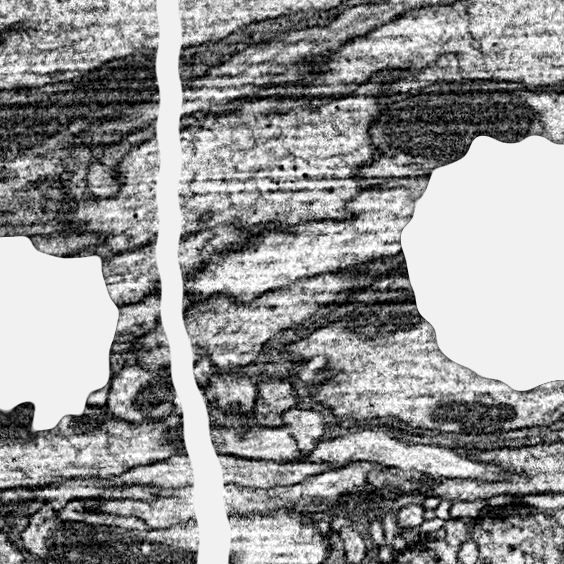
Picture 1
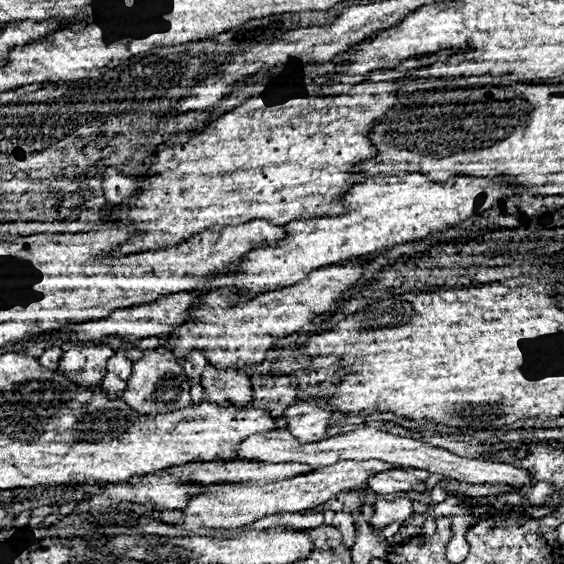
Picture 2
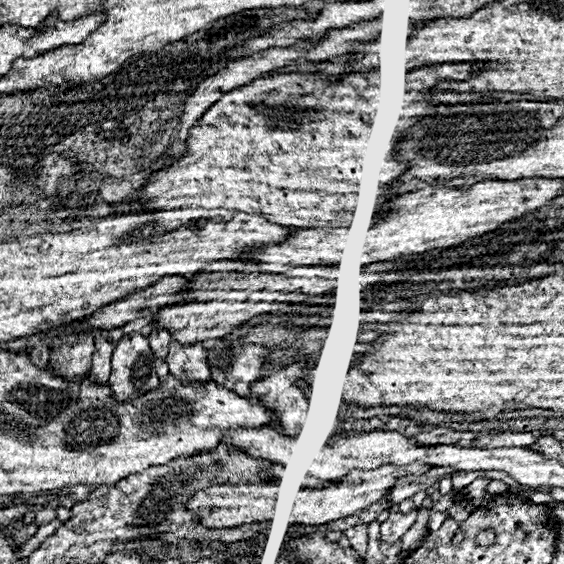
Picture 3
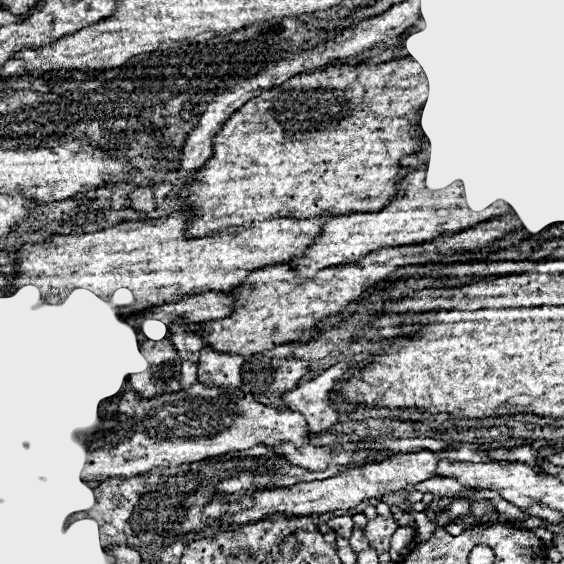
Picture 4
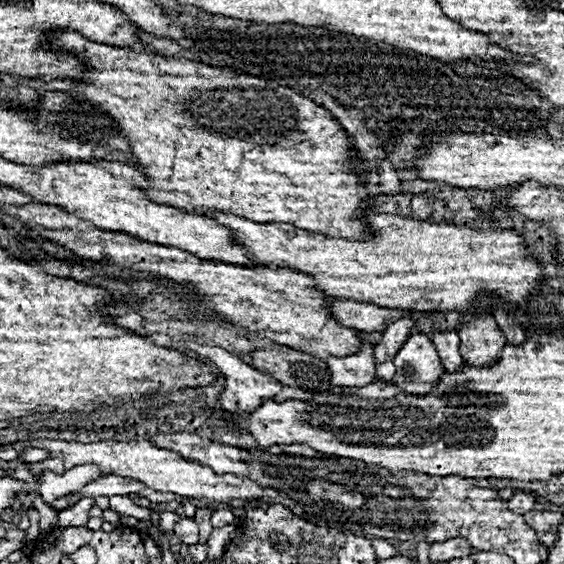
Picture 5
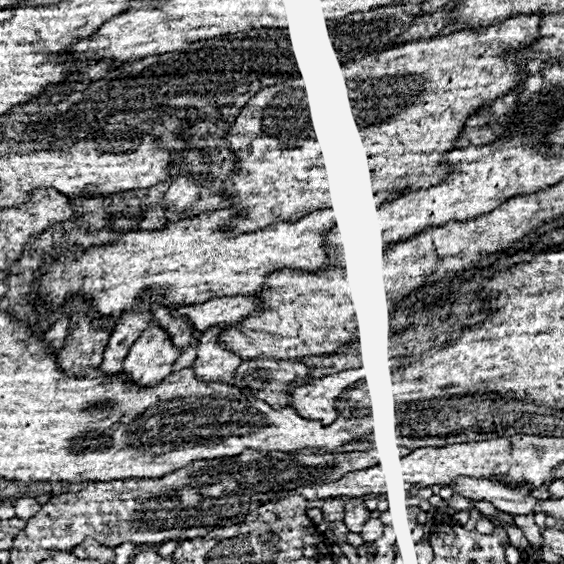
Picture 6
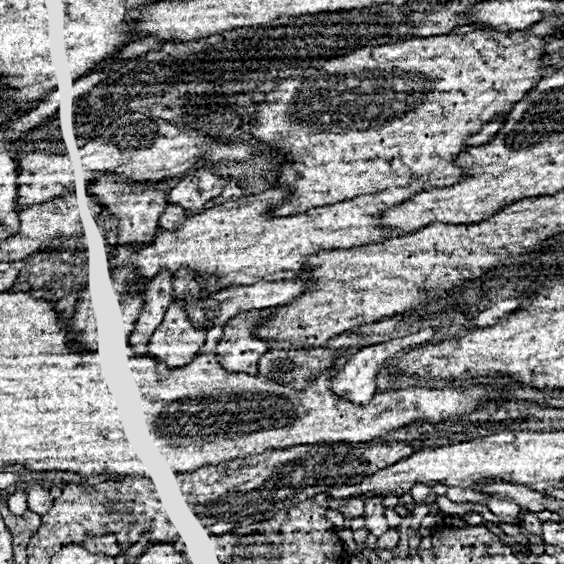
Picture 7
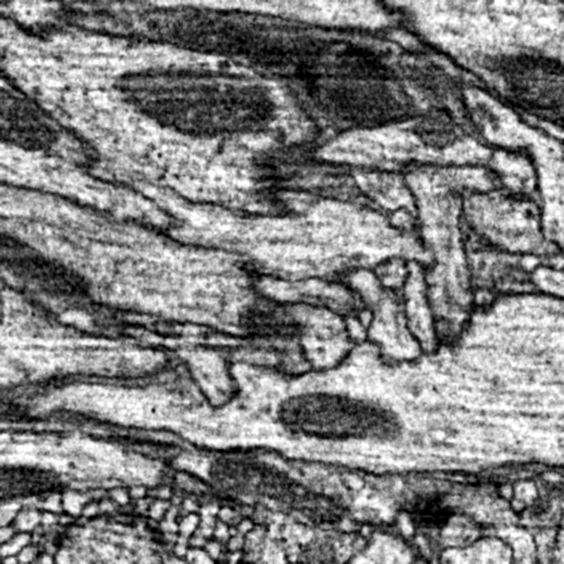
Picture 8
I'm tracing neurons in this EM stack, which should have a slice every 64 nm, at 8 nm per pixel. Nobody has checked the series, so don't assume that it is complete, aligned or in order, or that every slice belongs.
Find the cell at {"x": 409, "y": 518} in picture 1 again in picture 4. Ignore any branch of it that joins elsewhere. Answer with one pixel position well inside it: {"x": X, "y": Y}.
{"x": 378, "y": 532}

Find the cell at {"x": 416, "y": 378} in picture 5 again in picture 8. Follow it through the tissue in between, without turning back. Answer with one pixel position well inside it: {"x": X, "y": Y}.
{"x": 388, "y": 320}

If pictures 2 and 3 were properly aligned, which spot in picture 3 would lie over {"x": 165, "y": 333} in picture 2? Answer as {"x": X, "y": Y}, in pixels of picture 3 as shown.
{"x": 137, "y": 320}

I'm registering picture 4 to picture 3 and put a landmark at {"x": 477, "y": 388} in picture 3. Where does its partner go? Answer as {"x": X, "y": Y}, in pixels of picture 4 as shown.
{"x": 464, "y": 394}

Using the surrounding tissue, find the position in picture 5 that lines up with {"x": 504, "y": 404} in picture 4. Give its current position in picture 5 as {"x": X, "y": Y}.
{"x": 61, "y": 408}

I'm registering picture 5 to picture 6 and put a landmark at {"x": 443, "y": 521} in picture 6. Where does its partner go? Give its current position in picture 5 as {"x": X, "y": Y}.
{"x": 130, "y": 523}

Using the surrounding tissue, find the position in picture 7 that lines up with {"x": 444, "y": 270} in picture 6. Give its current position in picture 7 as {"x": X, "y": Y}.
{"x": 450, "y": 267}

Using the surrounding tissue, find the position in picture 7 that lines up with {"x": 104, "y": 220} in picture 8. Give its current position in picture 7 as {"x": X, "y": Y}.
{"x": 468, "y": 221}

